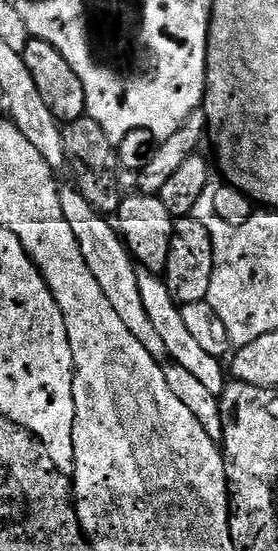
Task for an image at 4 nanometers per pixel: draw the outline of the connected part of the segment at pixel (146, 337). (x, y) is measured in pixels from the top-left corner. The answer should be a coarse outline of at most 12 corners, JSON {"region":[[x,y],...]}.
{"region":[[75,185],[62,216],[102,293],[157,360],[166,343],[138,292],[138,269],[115,225]]}

